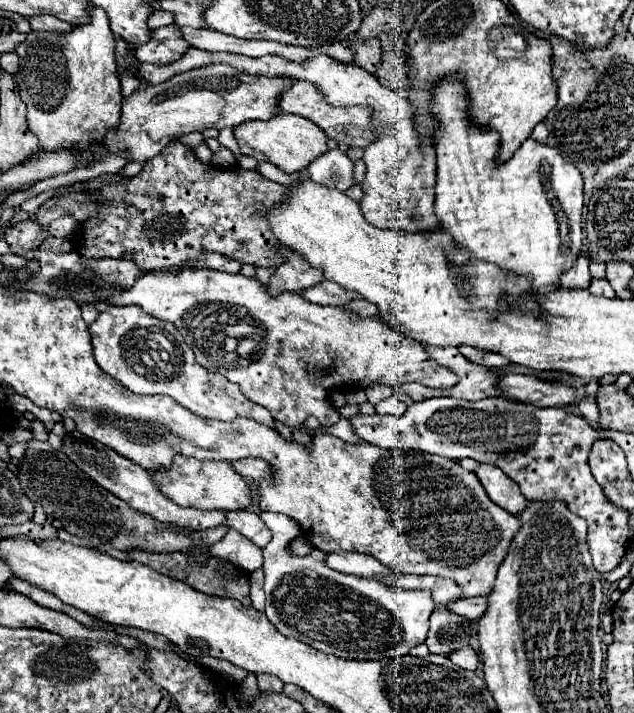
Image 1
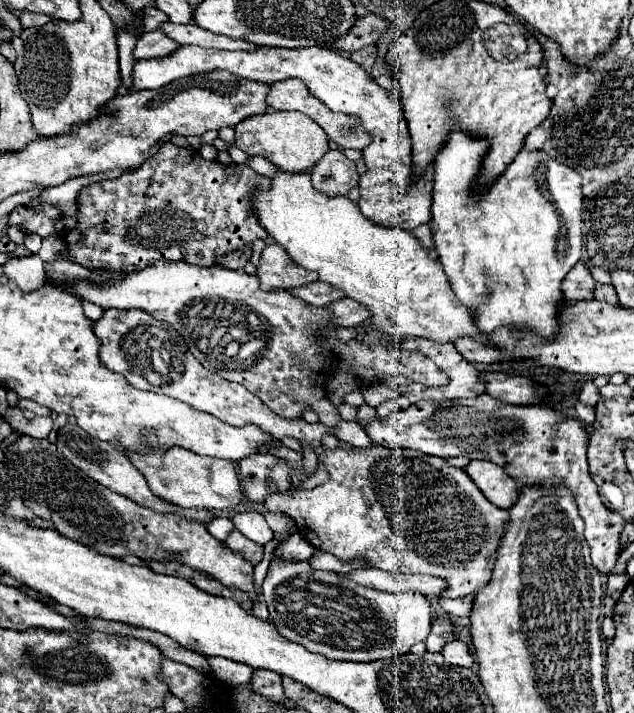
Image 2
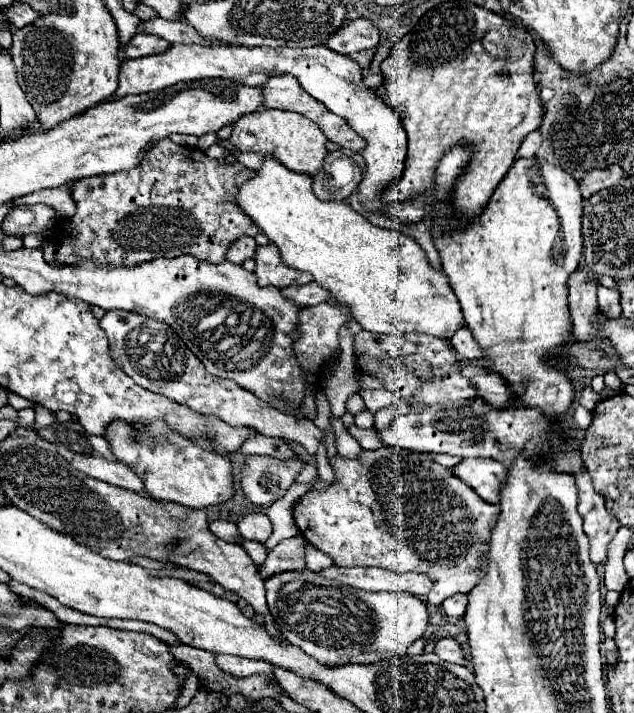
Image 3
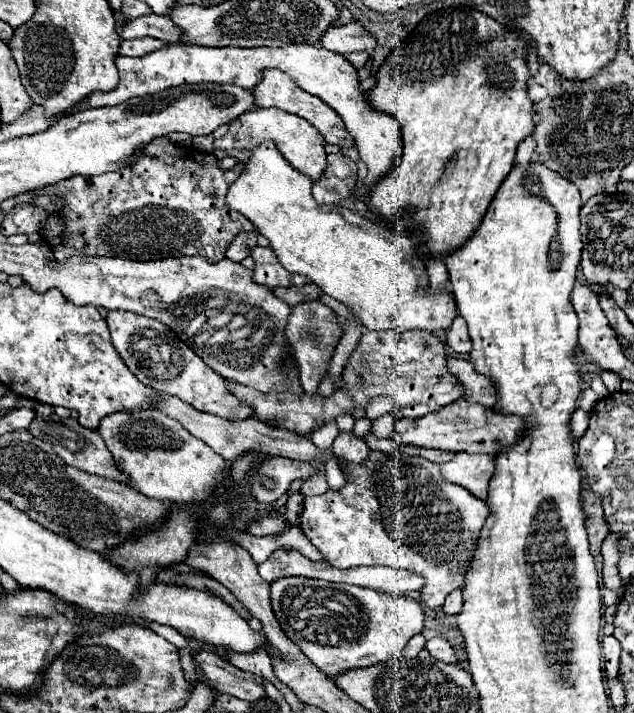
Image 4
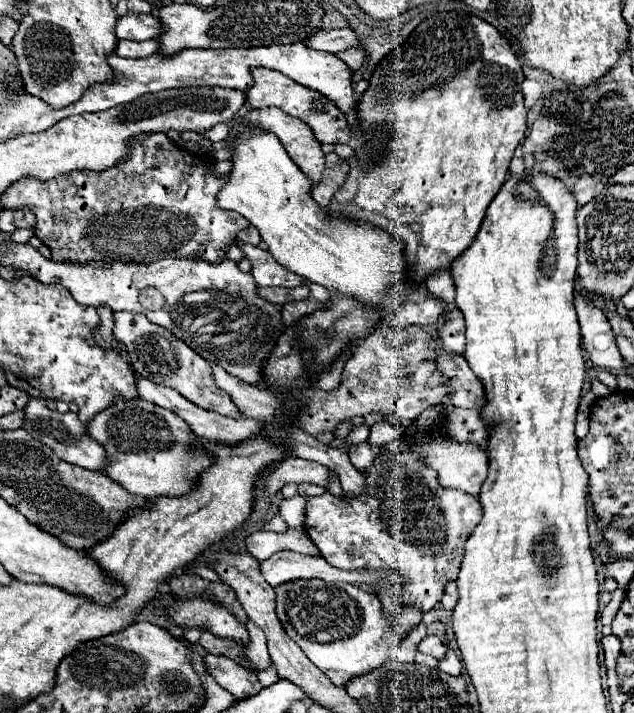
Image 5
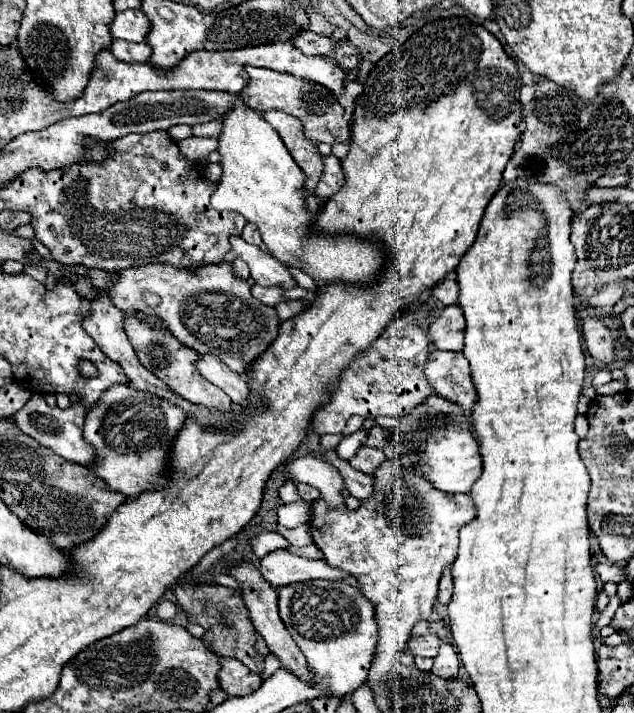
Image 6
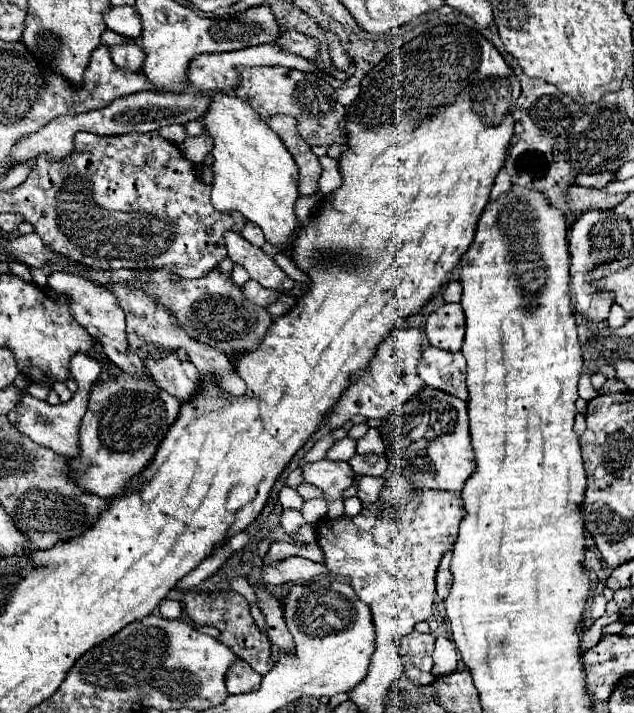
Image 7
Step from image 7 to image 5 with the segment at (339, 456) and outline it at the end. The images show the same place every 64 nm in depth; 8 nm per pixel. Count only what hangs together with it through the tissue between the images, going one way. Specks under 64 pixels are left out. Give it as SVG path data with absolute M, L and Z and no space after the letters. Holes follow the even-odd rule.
M362 424L362 426L356 426L350 434L348 434L348 438L344 440L344 446L358 446L358 444L362 444L362 442L366 442L368 440L368 432L370 432L370 428L366 426L366 424Z

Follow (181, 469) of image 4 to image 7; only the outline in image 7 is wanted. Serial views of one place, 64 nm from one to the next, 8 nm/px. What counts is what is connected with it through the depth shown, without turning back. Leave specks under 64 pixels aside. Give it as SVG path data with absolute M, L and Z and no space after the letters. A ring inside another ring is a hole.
M102 360L98 362L102 366L102 374L92 384L88 410L80 424L80 452L76 454L76 458L66 458L66 462L70 466L68 474L74 480L74 484L84 486L88 492L100 498L110 498L110 496L122 494L130 478L136 476L140 468L144 468L152 460L160 440L164 438L170 424L178 416L180 400L176 400L176 396L156 386L150 376L128 376L128 372L120 372L120 376L104 376L104 362Z

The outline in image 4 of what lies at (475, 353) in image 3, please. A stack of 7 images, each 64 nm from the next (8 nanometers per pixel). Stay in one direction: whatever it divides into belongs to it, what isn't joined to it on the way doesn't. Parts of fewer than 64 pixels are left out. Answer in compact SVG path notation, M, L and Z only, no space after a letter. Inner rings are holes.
M456 316L452 320L452 326L446 330L446 346L456 354L468 354L472 344L466 330L466 322L462 316Z

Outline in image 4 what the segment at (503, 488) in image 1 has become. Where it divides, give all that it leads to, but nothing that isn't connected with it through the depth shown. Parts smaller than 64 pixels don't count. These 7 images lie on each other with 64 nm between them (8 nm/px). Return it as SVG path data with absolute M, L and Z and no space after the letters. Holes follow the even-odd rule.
M450 452L452 460L440 462L440 472L450 484L458 484L472 492L476 498L484 500L488 490L488 480L494 474L494 458L488 454L468 454Z

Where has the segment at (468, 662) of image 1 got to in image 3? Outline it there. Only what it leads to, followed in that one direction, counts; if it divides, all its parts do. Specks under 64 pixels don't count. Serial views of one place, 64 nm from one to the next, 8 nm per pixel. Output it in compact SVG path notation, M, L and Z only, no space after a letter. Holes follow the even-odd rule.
M440 638L434 644L434 654L438 654L442 660L452 664L464 664L464 654L454 638Z

